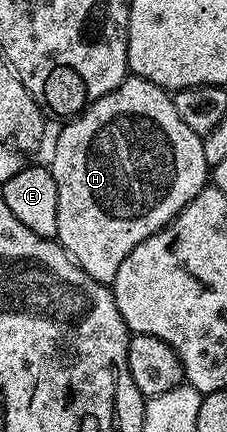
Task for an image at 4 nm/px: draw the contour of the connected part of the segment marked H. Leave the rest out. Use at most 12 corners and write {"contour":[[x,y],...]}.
{"contour":[[127,76],[49,160],[97,283],[208,184],[168,90]]}

